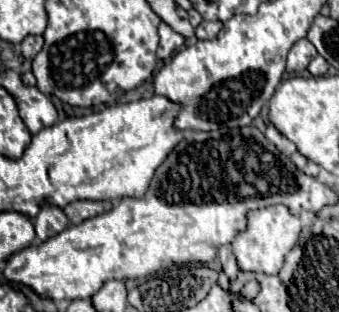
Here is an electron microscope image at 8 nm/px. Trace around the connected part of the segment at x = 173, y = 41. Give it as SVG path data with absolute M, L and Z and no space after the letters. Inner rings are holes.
M160 23L158 35L160 41L156 56L160 60L172 57L172 55L184 45L184 37L182 37L180 33L176 33L176 31L174 31L170 25L166 25L166 23Z

